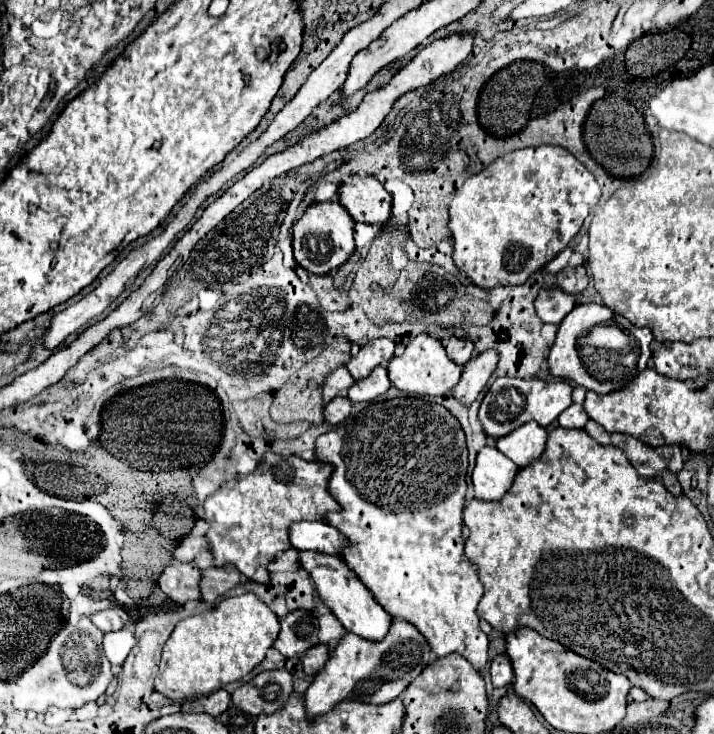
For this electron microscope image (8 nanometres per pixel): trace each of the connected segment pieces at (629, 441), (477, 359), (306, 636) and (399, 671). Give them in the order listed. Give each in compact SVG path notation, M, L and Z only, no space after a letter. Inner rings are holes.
M592 419L586 423L584 431L602 445L614 445L614 447L622 449L624 455L630 459L632 467L644 479L660 479L664 471L678 473L684 465L682 449L676 445L674 447L664 445L664 447L654 449L654 447L644 445L638 439L632 439L630 435L622 435L622 433L610 435L608 431L602 431L602 427L598 423L594 423Z
M494 349L474 355L474 359L470 359L470 363L466 363L466 367L462 367L462 377L456 383L456 387L452 389L452 395L460 403L470 405L478 397L478 393L486 387L496 365L498 365L498 351L494 351Z
M292 611L280 619L280 633L272 647L284 657L300 657L318 643L318 617L312 611Z
M392 619L390 631L382 641L368 641L348 633L330 653L330 659L326 661L322 671L318 671L314 683L304 693L306 711L310 717L316 717L328 713L336 703L344 699L358 699L374 705L388 703L422 673L430 659L432 651L426 643L426 637L418 633L412 623L406 623L402 619Z

